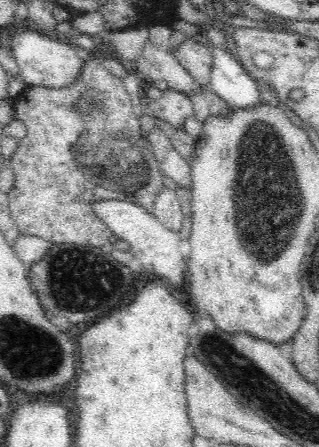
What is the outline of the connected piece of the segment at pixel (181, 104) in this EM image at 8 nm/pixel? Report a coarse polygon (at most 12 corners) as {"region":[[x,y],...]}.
{"region":[[172,89],[146,100],[157,119],[176,129],[194,117],[188,95]]}

